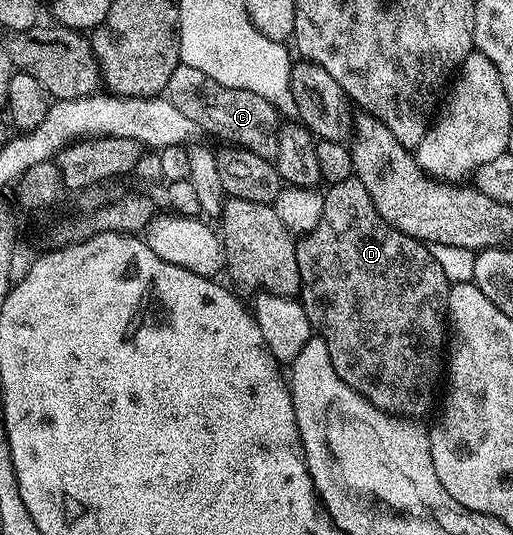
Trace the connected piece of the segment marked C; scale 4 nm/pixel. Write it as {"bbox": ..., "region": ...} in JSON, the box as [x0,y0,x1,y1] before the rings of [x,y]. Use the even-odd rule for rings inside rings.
{"bbox":[163,63,282,160],"region":[[[179,63],[170,73],[170,81],[164,87],[163,94],[185,117],[190,117],[201,132],[217,135],[225,139],[225,144],[254,153],[263,159],[275,160],[278,153],[278,141],[282,128],[282,113],[266,97],[258,97],[258,93],[250,93],[246,89],[230,89],[218,85],[206,73],[194,69],[194,65]]]}

